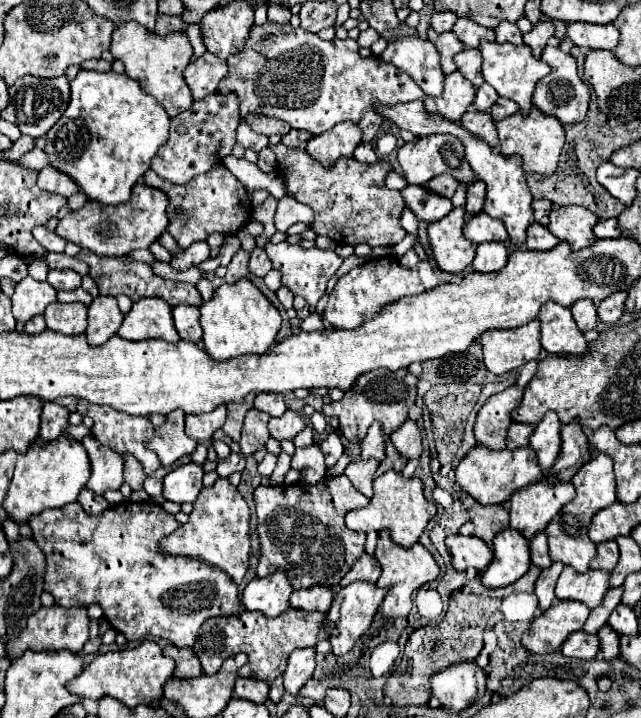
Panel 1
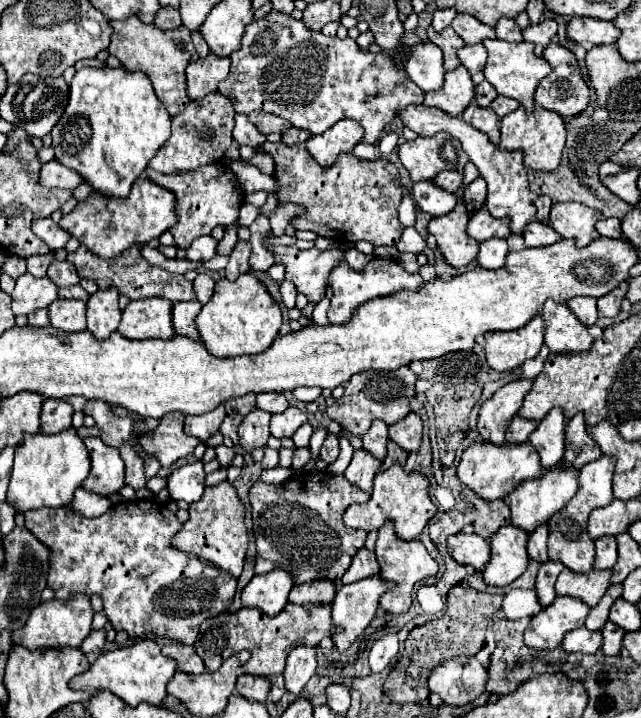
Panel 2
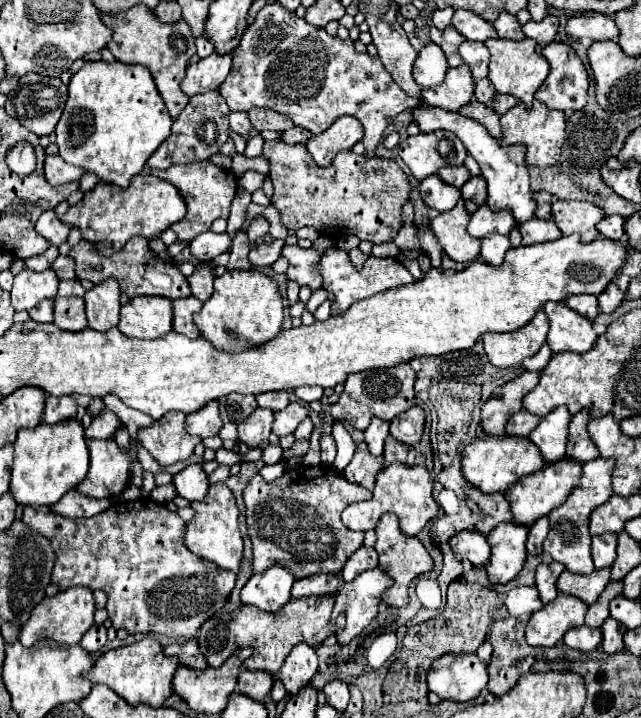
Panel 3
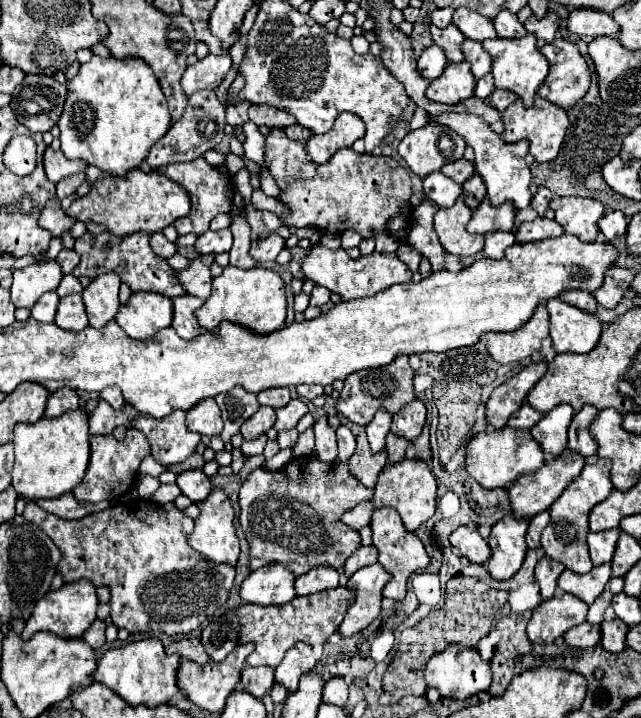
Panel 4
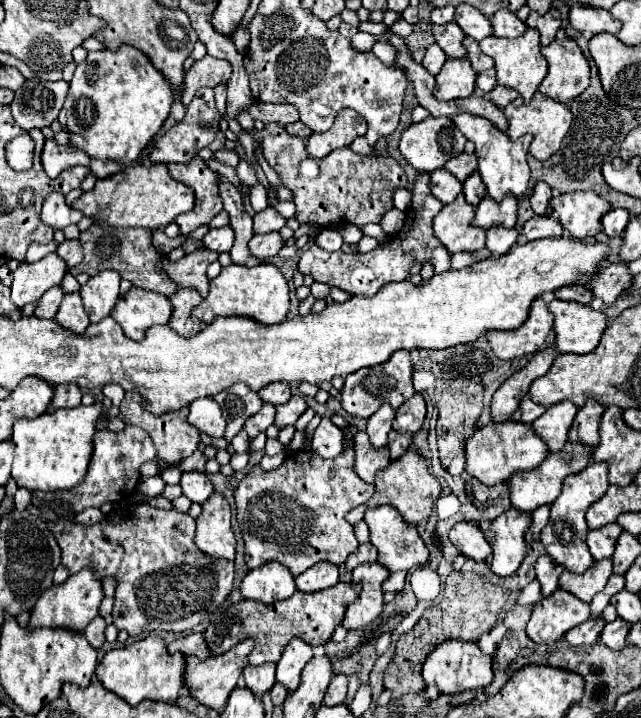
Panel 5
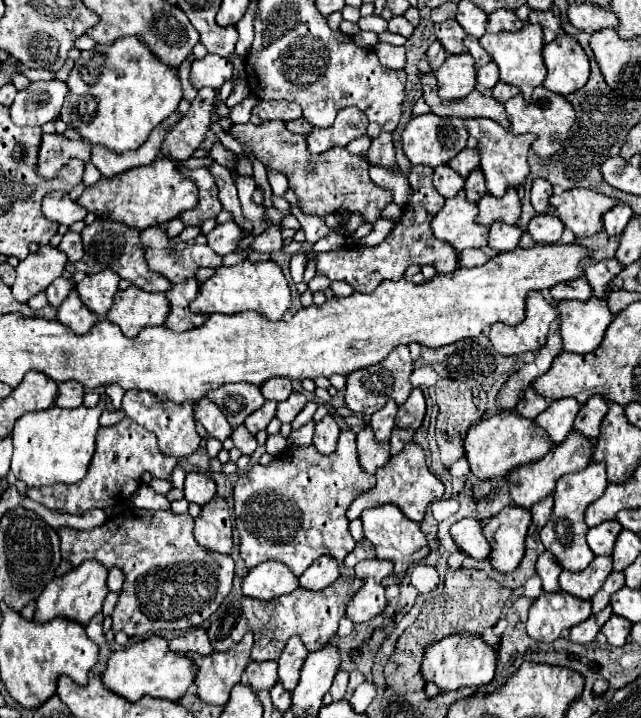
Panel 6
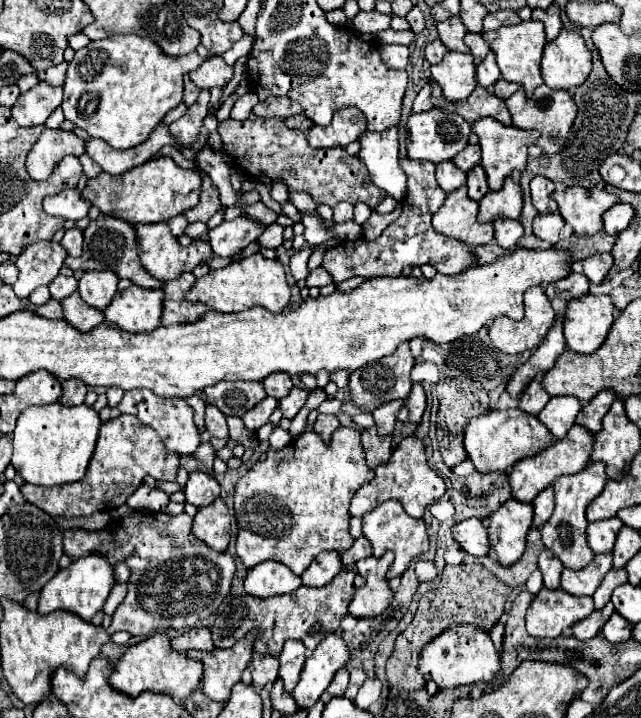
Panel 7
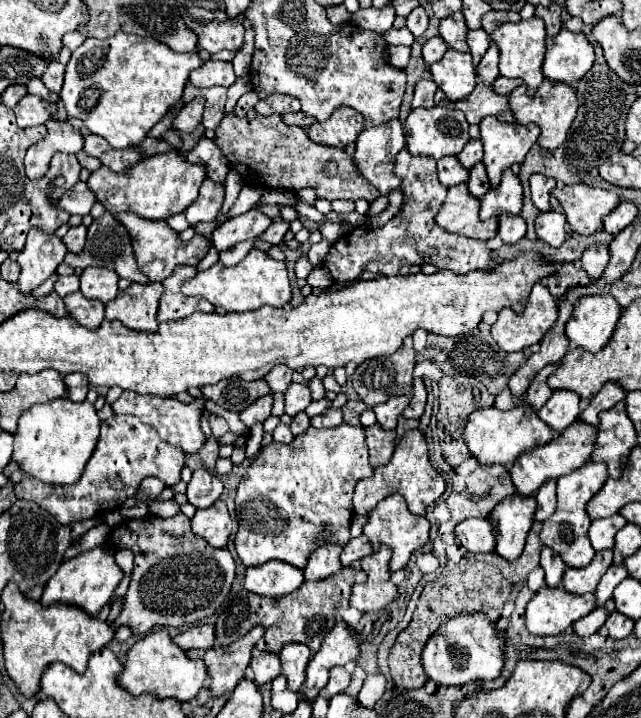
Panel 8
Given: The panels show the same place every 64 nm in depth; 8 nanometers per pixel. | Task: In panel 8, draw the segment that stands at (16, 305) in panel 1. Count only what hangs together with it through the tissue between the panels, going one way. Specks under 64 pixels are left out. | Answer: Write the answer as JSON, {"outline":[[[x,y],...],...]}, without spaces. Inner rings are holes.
{"outline":[[[32,228],[28,232],[26,246],[18,256],[18,264],[22,268],[18,280],[20,290],[32,292],[44,280],[48,280],[64,260],[66,250],[68,248],[64,246],[62,238],[58,238],[56,234],[46,234],[40,228]]]}

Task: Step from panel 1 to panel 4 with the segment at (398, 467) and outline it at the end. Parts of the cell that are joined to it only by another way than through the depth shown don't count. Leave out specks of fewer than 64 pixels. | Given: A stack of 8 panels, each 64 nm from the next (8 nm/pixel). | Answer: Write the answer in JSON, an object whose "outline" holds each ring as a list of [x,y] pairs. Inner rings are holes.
{"outline":[[[388,434],[386,436],[386,452],[388,452],[388,460],[394,464],[394,462],[400,462],[406,454],[406,448],[410,446],[410,442],[406,438],[400,438],[396,434]]]}

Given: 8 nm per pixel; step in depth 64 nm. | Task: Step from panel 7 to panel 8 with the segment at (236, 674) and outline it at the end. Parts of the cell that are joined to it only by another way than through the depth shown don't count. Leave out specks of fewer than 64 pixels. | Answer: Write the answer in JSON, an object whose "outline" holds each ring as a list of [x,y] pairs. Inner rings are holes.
{"outline":[[[254,626],[246,636],[228,646],[212,646],[208,650],[188,650],[188,658],[204,658],[208,674],[212,678],[210,692],[214,696],[222,696],[232,692],[236,684],[244,678],[244,670],[250,664],[250,652],[256,642],[264,636],[262,626]]]}

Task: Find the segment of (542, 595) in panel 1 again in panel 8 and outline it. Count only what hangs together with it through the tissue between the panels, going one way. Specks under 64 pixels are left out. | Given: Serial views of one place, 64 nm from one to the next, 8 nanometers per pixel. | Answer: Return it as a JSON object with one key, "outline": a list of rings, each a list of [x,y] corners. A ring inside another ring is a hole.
{"outline":[[[542,548],[542,558],[540,558],[540,566],[544,568],[546,572],[546,584],[550,588],[556,588],[560,586],[560,580],[564,576],[564,570],[566,570],[566,564],[564,560],[552,550],[552,548]]]}

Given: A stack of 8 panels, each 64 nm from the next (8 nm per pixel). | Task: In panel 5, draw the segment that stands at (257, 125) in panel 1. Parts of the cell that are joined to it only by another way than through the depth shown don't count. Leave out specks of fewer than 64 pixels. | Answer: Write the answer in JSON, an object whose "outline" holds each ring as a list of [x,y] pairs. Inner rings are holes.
{"outline":[[[252,102],[248,108],[250,116],[254,120],[260,120],[264,124],[278,122],[278,124],[290,124],[298,120],[298,110],[292,104],[266,104],[266,102]]]}

